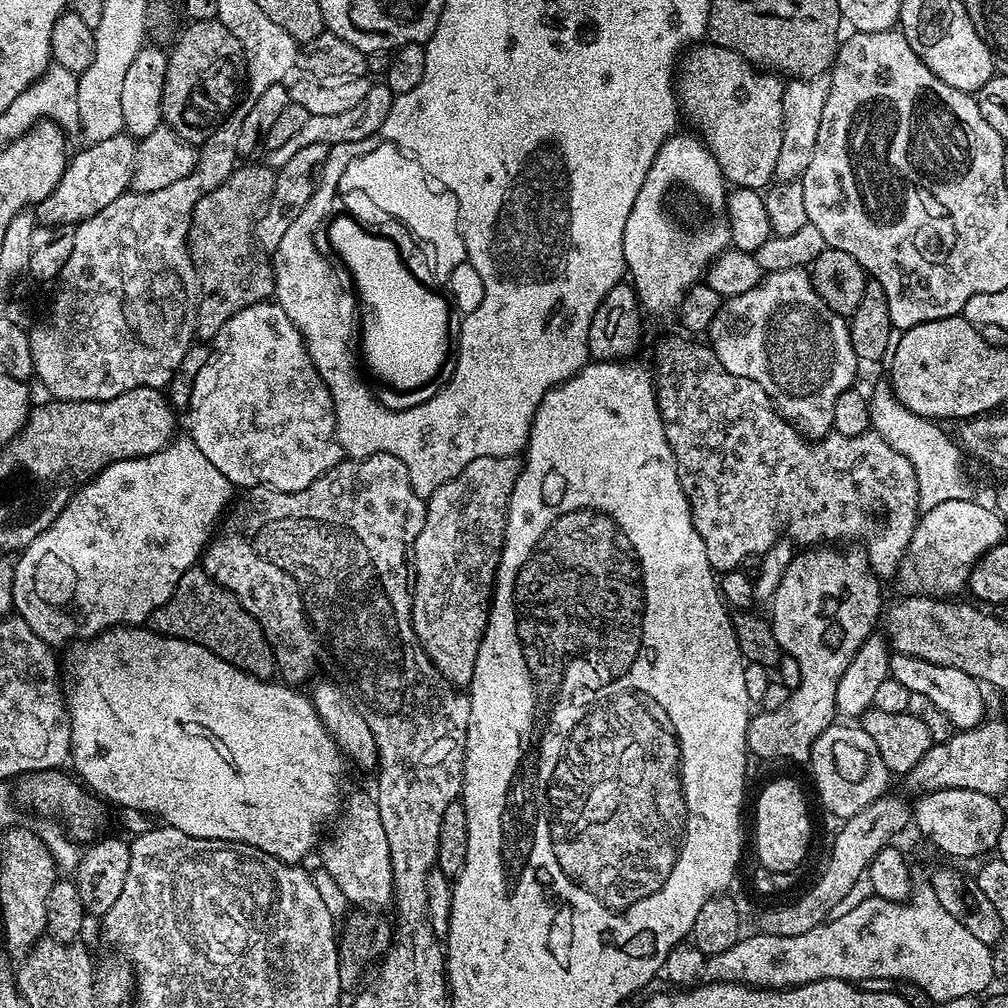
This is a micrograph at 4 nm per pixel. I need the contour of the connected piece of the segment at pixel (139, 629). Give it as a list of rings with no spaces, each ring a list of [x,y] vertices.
[[[117,626],[109,628],[106,632],[101,632],[99,636],[92,637],[91,640],[81,643],[80,648],[72,656],[72,661],[68,664],[68,686],[66,682],[66,703],[68,705],[68,717],[72,723],[72,754],[70,757],[71,767],[76,767],[75,775],[97,797],[109,800],[112,804],[121,804],[124,808],[132,808],[133,813],[136,814],[149,814],[153,812],[156,816],[161,816],[163,823],[170,828],[177,828],[182,830],[182,834],[190,834],[194,838],[206,838],[207,840],[226,840],[230,844],[237,846],[247,846],[249,849],[255,850],[257,853],[274,856],[283,864],[299,865],[300,860],[312,847],[316,844],[316,835],[320,832],[320,823],[323,820],[328,820],[332,815],[335,817],[342,808],[342,796],[340,800],[340,779],[344,776],[344,764],[346,765],[345,757],[340,751],[340,747],[336,745],[330,738],[330,734],[326,730],[326,726],[322,726],[322,718],[318,718],[318,714],[314,710],[311,699],[307,695],[304,696],[295,687],[289,686],[283,682],[277,682],[272,678],[261,678],[258,676],[251,676],[248,672],[238,670],[234,666],[230,666],[222,658],[218,658],[210,650],[206,650],[202,646],[198,646],[189,640],[179,640],[173,636],[161,636],[159,632],[153,630],[148,626]]]

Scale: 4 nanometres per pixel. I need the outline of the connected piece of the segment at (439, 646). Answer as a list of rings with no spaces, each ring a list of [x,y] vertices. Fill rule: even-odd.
[[[516,456],[474,458],[474,462],[466,465],[453,480],[438,486],[438,490],[434,490],[434,494],[427,497],[426,522],[418,538],[412,543],[412,625],[421,646],[431,658],[432,665],[453,686],[468,686],[472,682],[478,646],[488,625],[488,610],[496,582],[496,567],[500,564],[500,551],[504,545],[510,494],[514,490],[514,482],[521,467],[521,461]]]

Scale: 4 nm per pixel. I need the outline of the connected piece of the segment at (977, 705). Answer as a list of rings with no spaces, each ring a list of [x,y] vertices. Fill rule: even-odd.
[[[896,652],[889,659],[889,675],[891,679],[901,682],[908,692],[926,694],[930,702],[946,714],[955,729],[964,731],[976,728],[977,725],[983,723],[986,713],[984,713],[981,685],[965,671]]]

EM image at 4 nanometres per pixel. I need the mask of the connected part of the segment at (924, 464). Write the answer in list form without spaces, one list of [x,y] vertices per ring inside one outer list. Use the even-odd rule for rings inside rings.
[[[878,359],[857,360],[857,379],[863,383],[873,382],[872,394],[867,397],[870,428],[879,434],[898,453],[907,458],[915,470],[918,481],[919,506],[928,511],[942,502],[971,500],[975,497],[974,486],[964,471],[959,443],[948,436],[941,423],[928,420],[906,410],[893,394],[891,379],[887,377],[885,363]]]

